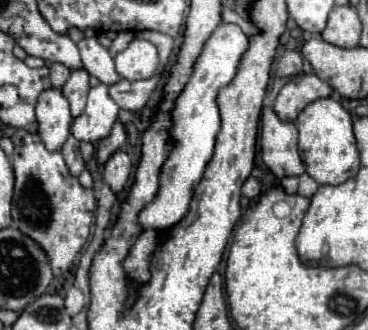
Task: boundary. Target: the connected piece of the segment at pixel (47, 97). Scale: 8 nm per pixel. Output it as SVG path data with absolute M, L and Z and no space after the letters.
M45 88L37 100L39 136L47 150L61 150L69 136L71 106L59 88Z

